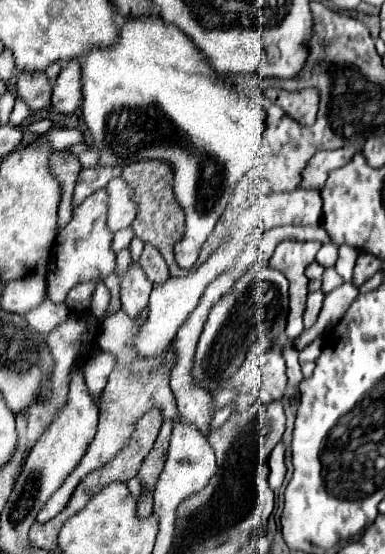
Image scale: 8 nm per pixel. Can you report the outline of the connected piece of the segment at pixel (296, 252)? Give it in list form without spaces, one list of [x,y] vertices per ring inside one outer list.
[[[282,241],[272,259],[270,265],[276,267],[286,275],[290,281],[290,313],[286,317],[286,331],[284,335],[288,339],[298,337],[304,329],[302,315],[306,307],[306,295],[308,295],[308,277],[306,277],[306,265],[310,265],[320,251],[322,243],[318,241]]]

